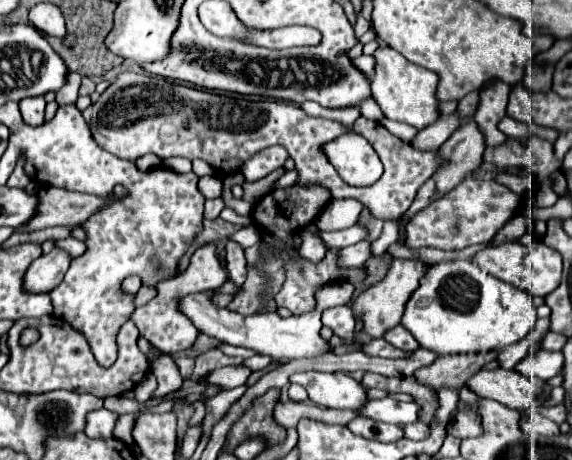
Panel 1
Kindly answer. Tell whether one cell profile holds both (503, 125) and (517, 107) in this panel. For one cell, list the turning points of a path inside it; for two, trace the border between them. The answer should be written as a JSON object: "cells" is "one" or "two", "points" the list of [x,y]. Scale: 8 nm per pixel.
{"cells":"two","points":[[506,116],[510,116],[510,118],[513,118],[518,122],[526,123],[530,127]]}

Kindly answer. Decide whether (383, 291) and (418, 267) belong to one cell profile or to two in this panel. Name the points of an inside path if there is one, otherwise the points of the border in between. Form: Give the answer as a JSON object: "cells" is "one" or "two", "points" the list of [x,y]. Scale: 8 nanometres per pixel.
{"cells":"one","points":[[412,279]]}

